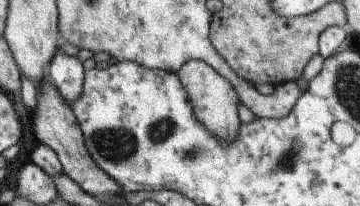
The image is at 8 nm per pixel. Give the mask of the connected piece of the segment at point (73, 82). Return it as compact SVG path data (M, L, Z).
M57 47L47 65L46 78L51 81L71 109L73 101L79 98L83 82L82 64L78 57L66 55Z

